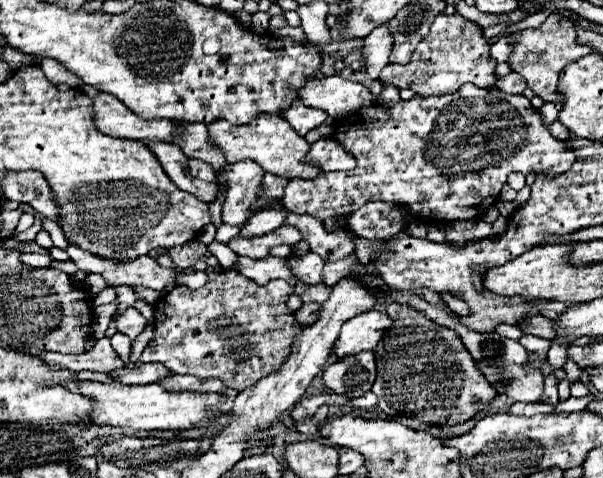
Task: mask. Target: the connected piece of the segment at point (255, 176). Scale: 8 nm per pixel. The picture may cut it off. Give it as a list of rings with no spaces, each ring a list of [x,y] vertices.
[[[242,160],[242,162],[236,162],[236,164],[228,164],[226,170],[222,172],[220,180],[226,182],[228,186],[228,194],[226,194],[226,200],[224,200],[224,206],[222,206],[222,222],[224,224],[230,224],[230,226],[240,226],[248,220],[250,214],[258,212],[258,210],[268,210],[268,208],[276,208],[276,210],[284,210],[288,212],[284,206],[282,206],[282,200],[268,200],[266,206],[260,206],[260,188],[264,186],[262,180],[264,180],[264,170],[252,162],[252,160]]]

